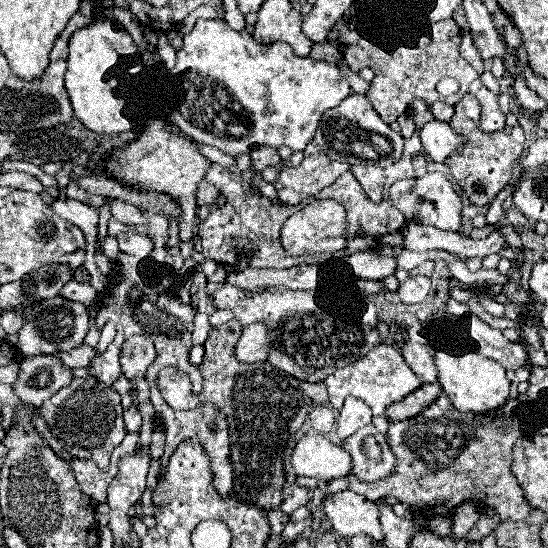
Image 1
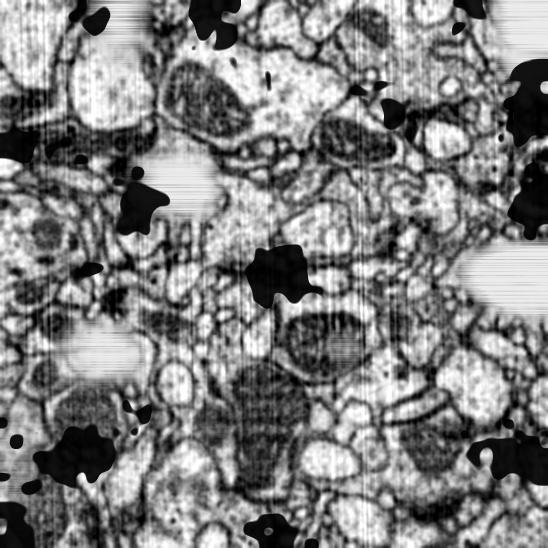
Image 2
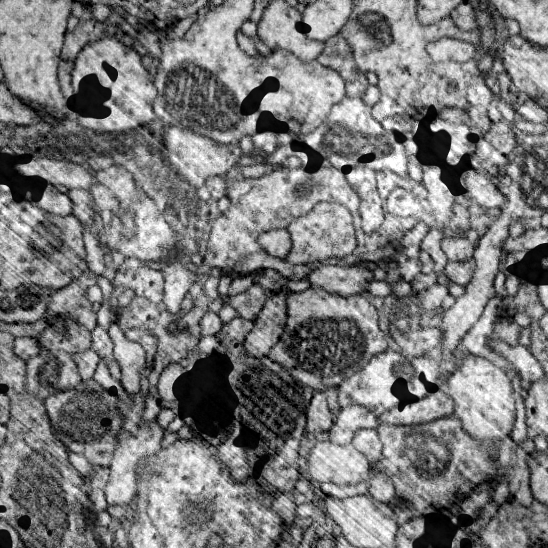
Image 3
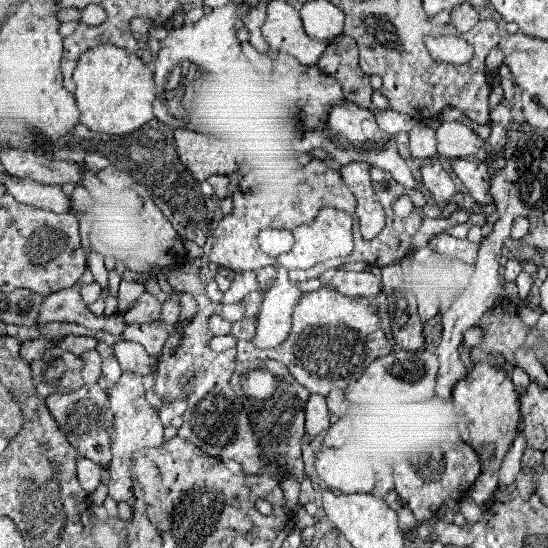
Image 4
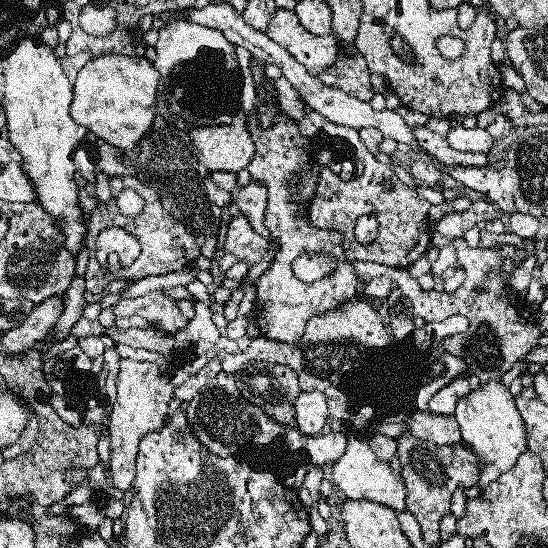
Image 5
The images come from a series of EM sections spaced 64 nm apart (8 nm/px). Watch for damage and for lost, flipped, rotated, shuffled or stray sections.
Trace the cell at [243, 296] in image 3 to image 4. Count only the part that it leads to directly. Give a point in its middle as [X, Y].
[252, 305]

